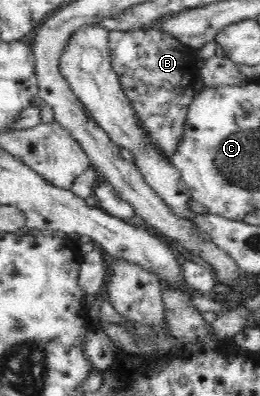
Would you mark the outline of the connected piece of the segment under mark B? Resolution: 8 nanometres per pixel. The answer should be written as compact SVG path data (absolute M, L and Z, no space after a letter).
M151 27L133 31L111 31L108 42L110 63L112 70L119 78L119 85L129 105L133 109L134 118L138 127L145 134L145 142L161 153L167 160L177 153L183 142L184 126L187 122L189 107L195 99L196 91L192 89L198 75L198 55L193 47L182 43L173 37L173 34L164 31L161 27Z

